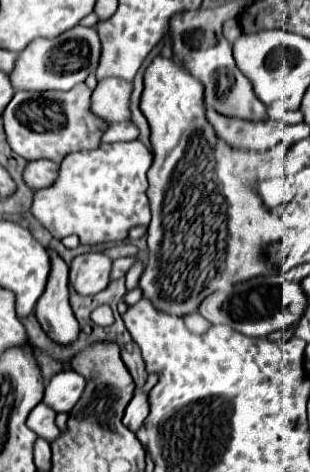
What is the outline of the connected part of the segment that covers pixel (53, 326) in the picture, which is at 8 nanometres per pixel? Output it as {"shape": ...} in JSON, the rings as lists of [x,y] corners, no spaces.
{"shape":[[[49,249],[51,255],[51,273],[45,287],[45,293],[41,293],[41,301],[35,305],[35,315],[45,329],[45,333],[57,341],[57,343],[71,343],[77,339],[79,325],[69,305],[69,283],[67,283],[67,263]]]}

